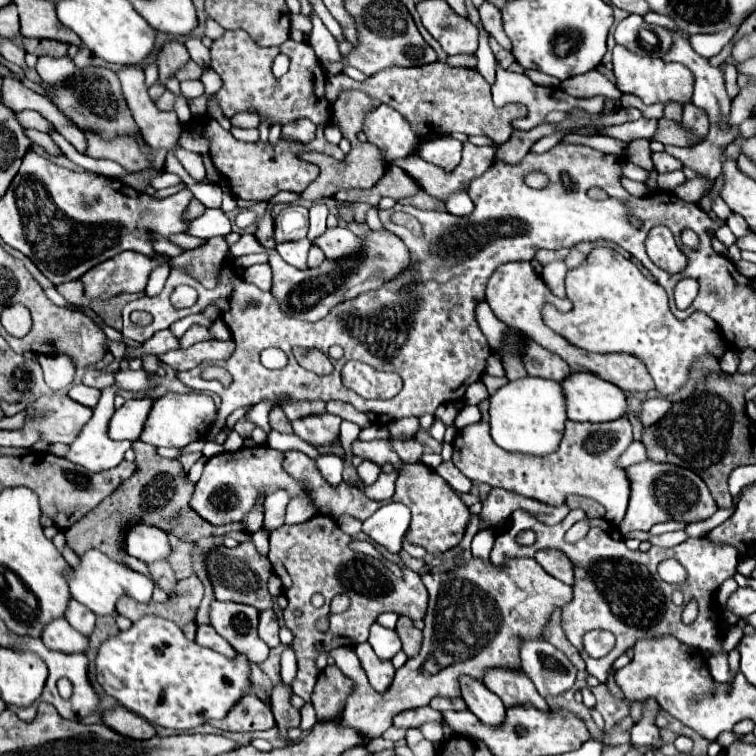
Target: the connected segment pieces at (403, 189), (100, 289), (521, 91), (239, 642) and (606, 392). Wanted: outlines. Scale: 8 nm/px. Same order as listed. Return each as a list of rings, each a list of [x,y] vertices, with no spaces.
[[[391,164],[385,170],[383,178],[375,186],[371,186],[369,190],[359,190],[359,188],[337,190],[333,198],[339,200],[339,202],[367,202],[369,206],[377,206],[377,202],[383,196],[391,196],[391,198],[399,200],[399,198],[405,198],[405,196],[413,196],[421,190],[423,188],[419,186],[417,180],[413,180],[409,174],[405,174],[403,168]]]
[[[125,252],[125,254],[117,254],[97,266],[93,266],[93,270],[85,272],[79,280],[83,282],[83,290],[85,290],[85,296],[91,298],[91,300],[109,300],[117,294],[139,294],[145,290],[147,286],[147,280],[149,280],[149,274],[157,268],[157,266],[163,266],[169,262],[169,256],[163,254],[163,256],[157,256],[157,258],[149,258],[145,254],[139,254],[139,252]]]
[[[497,66],[497,82],[493,84],[493,104],[497,108],[511,104],[511,102],[519,102],[525,104],[529,108],[527,118],[521,120],[513,120],[511,126],[515,130],[531,130],[535,126],[539,126],[541,122],[545,122],[547,114],[553,110],[561,110],[561,112],[571,112],[571,110],[583,110],[583,112],[601,112],[603,110],[603,102],[605,98],[601,96],[593,96],[593,98],[573,98],[569,94],[565,94],[561,88],[545,88],[545,86],[537,86],[533,84],[525,74],[517,74],[517,72],[509,72],[503,70],[501,66]]]
[[[213,600],[209,610],[211,626],[241,654],[247,654],[247,658],[255,664],[261,664],[269,656],[269,646],[259,638],[257,634],[257,622],[259,622],[259,610],[247,604],[235,604],[235,602],[219,602]]]
[[[573,372],[563,380],[567,416],[573,422],[611,422],[627,416],[627,396],[615,384],[589,372]]]

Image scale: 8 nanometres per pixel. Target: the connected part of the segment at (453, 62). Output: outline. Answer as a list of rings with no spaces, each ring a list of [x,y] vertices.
[[[460,54],[456,56],[449,56],[446,63],[450,66],[475,68],[477,64],[477,56],[475,56],[475,54]]]

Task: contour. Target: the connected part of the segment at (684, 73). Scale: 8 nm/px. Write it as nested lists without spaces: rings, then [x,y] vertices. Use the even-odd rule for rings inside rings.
[[[615,46],[613,48],[613,72],[617,76],[617,88],[621,92],[629,92],[639,96],[645,104],[655,104],[655,102],[687,102],[691,100],[691,92],[693,92],[693,74],[681,66],[681,64],[667,64],[661,58],[643,58],[637,54],[631,54],[627,48],[623,46]]]

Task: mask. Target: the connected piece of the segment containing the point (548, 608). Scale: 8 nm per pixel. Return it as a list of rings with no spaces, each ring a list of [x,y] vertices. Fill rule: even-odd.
[[[471,558],[471,562],[451,570],[451,572],[439,572],[439,574],[423,574],[423,584],[429,590],[429,610],[425,616],[425,630],[423,630],[423,648],[419,656],[409,658],[403,668],[397,670],[393,686],[385,694],[377,694],[367,682],[365,682],[365,670],[361,668],[361,662],[355,658],[355,650],[351,646],[333,648],[329,656],[333,656],[337,668],[349,676],[355,682],[355,692],[347,698],[341,724],[351,726],[361,734],[365,742],[371,742],[379,738],[393,722],[393,716],[403,710],[413,710],[427,706],[431,698],[435,696],[447,696],[457,698],[461,694],[459,678],[463,674],[483,682],[485,670],[489,668],[507,668],[507,670],[521,670],[521,642],[529,640],[543,640],[543,628],[549,624],[549,618],[555,608],[563,608],[571,602],[573,590],[571,586],[563,584],[561,580],[547,574],[541,564],[533,558],[517,558],[513,562],[507,562],[505,566],[497,568],[491,562],[481,562],[477,558]]]

